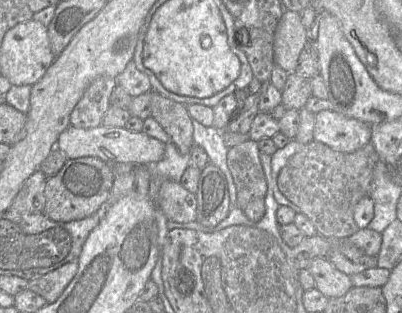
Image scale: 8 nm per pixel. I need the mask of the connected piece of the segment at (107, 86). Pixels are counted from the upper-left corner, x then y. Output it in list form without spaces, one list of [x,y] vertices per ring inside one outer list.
[[[96,78],[71,112],[70,125],[85,129],[102,125],[103,117],[110,106],[110,96],[116,85],[116,78]]]

